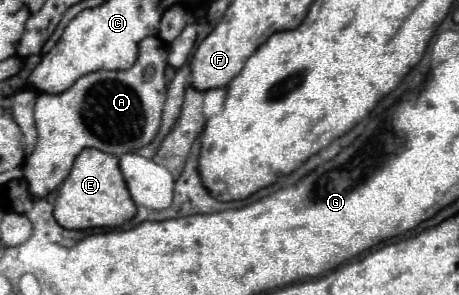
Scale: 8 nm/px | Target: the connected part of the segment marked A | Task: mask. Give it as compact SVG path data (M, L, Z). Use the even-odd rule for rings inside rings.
M146 36L138 48L137 60L128 70L92 72L82 76L62 94L38 94L34 106L38 144L24 164L24 178L34 196L46 196L50 190L56 190L72 170L82 148L96 148L122 156L124 152L134 152L154 140L166 100L164 70L168 66L168 50L158 36ZM88 94L92 94L90 104L94 104L94 122L90 122L90 126L86 122Z

